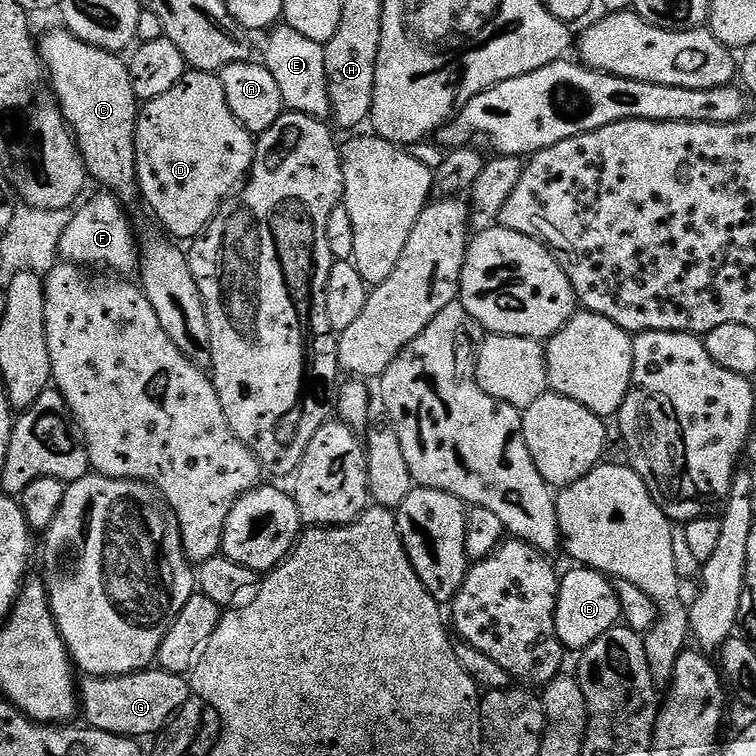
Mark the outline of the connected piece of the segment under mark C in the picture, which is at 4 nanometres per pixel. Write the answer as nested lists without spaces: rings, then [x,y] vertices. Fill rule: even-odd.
[[[57,26],[53,32],[39,37],[38,51],[44,67],[50,77],[52,93],[60,104],[60,112],[65,123],[76,137],[76,145],[80,148],[80,156],[88,175],[93,181],[100,183],[101,189],[107,190],[121,198],[136,196],[136,118],[138,101],[132,89],[132,79],[128,66],[117,53],[107,52],[98,46],[90,46],[82,42],[72,32],[63,26]]]

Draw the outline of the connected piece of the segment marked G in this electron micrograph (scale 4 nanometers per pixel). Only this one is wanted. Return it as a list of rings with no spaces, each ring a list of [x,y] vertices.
[[[147,668],[130,675],[85,677],[78,686],[80,710],[89,727],[133,738],[156,735],[191,695],[191,683],[185,675],[161,668]]]

